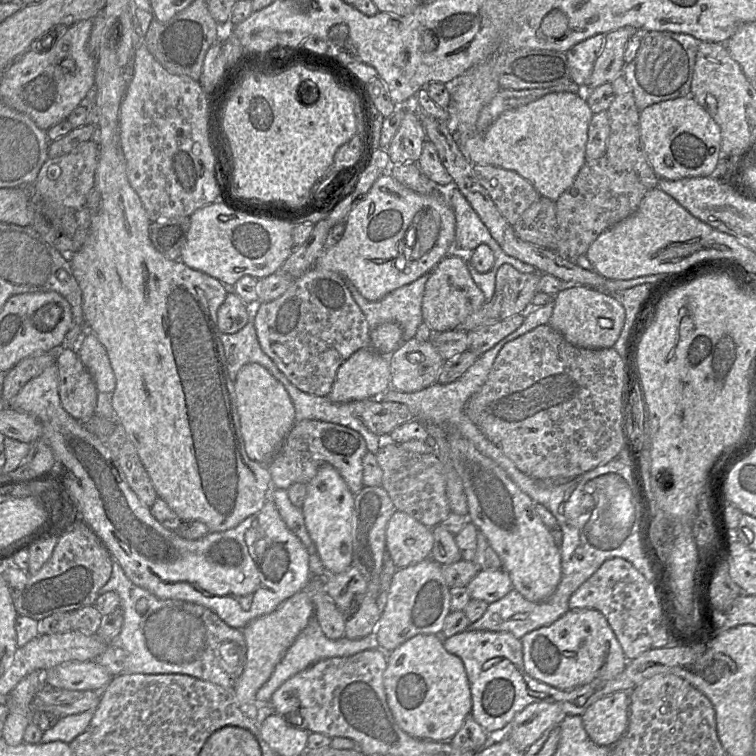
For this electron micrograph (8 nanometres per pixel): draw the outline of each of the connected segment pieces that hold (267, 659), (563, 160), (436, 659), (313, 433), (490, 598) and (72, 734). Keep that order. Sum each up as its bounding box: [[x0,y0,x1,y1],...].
[[232,590,314,720],[456,92,593,200],[383,634,472,742],[267,419,368,495],[466,569,513,603],[40,709,96,744]]

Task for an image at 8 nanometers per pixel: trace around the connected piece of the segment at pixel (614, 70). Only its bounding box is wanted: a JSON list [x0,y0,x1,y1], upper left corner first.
[588,26,638,89]

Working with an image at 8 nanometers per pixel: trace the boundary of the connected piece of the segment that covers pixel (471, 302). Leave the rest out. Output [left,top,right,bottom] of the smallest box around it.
[422,250,486,332]

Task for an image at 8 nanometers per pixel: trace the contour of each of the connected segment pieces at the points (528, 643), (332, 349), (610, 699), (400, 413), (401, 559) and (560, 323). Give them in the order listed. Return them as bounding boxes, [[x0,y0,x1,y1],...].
[[521,609,628,690],[254,267,370,396],[582,691,629,747],[356,398,416,436],[386,510,432,569],[549,285,625,349]]

